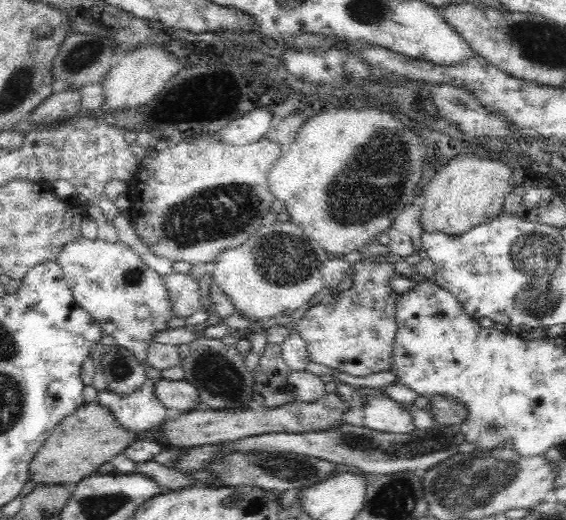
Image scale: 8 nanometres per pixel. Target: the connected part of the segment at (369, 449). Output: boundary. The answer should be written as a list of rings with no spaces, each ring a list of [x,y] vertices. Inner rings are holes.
[[[348,423],[338,424],[328,430],[310,430],[310,432],[266,432],[254,434],[240,440],[218,442],[218,444],[202,444],[182,449],[172,462],[172,469],[184,473],[194,474],[206,470],[212,463],[219,461],[230,453],[296,453],[310,457],[328,460],[336,464],[345,464],[352,471],[362,475],[385,476],[402,471],[428,470],[434,464],[450,458],[458,453],[458,444],[464,442],[464,435],[460,433],[460,425],[434,424],[424,430],[414,429],[406,434],[380,432],[368,427],[356,426]]]

